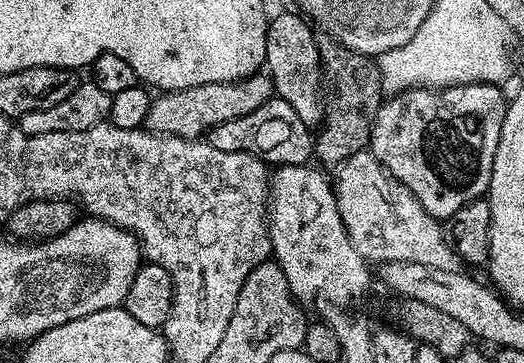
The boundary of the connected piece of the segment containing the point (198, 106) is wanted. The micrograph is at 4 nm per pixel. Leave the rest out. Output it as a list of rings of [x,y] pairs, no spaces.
[[[265,74],[245,76],[241,80],[211,82],[190,88],[161,92],[152,97],[145,124],[152,131],[163,136],[181,136],[185,140],[197,140],[215,126],[251,110],[259,110],[268,100],[274,99],[273,82]]]

